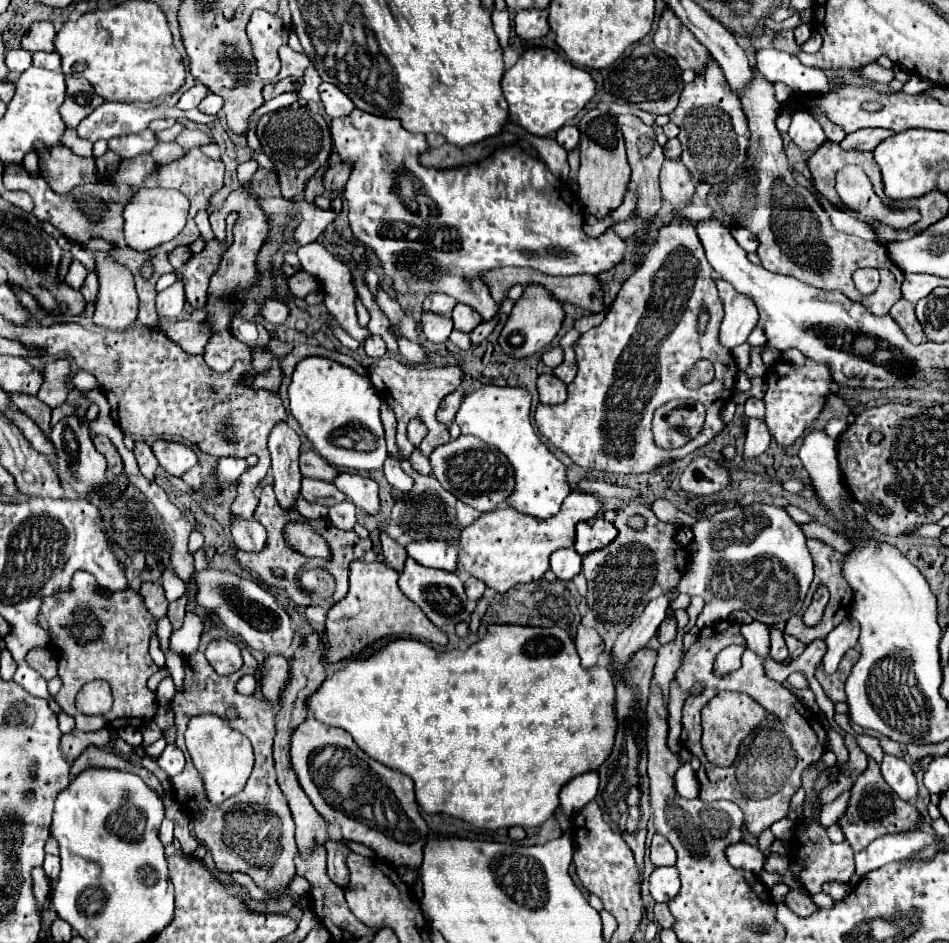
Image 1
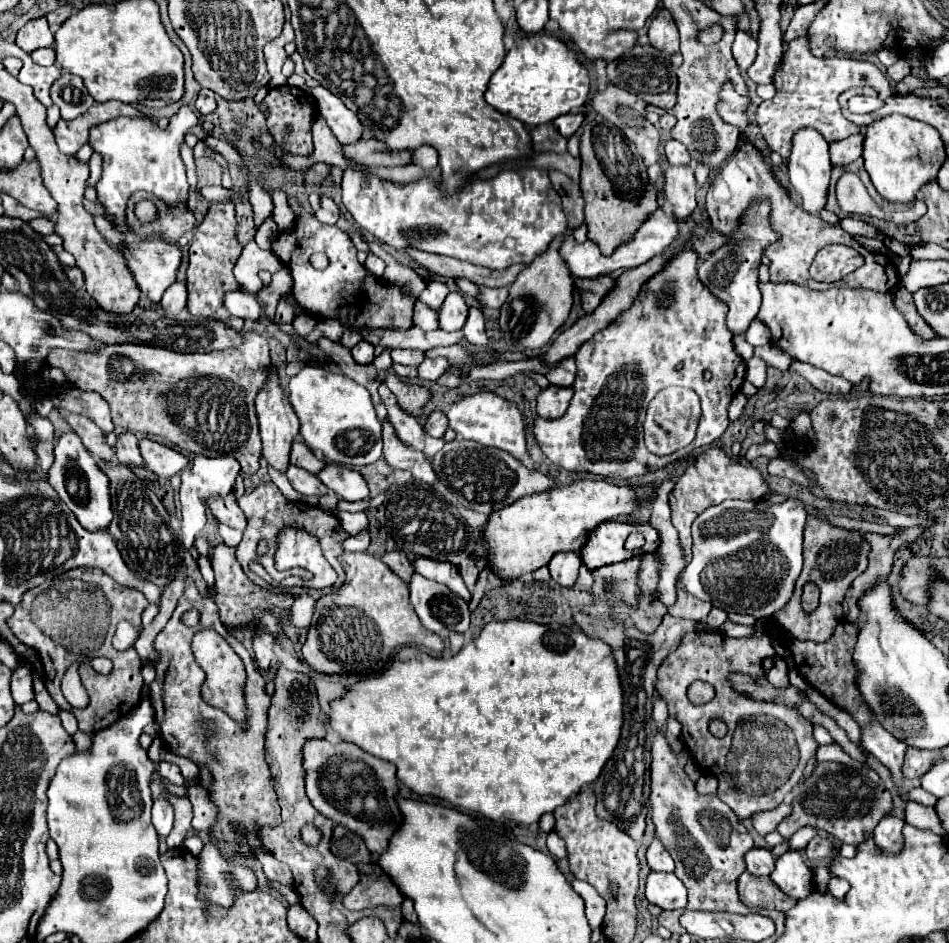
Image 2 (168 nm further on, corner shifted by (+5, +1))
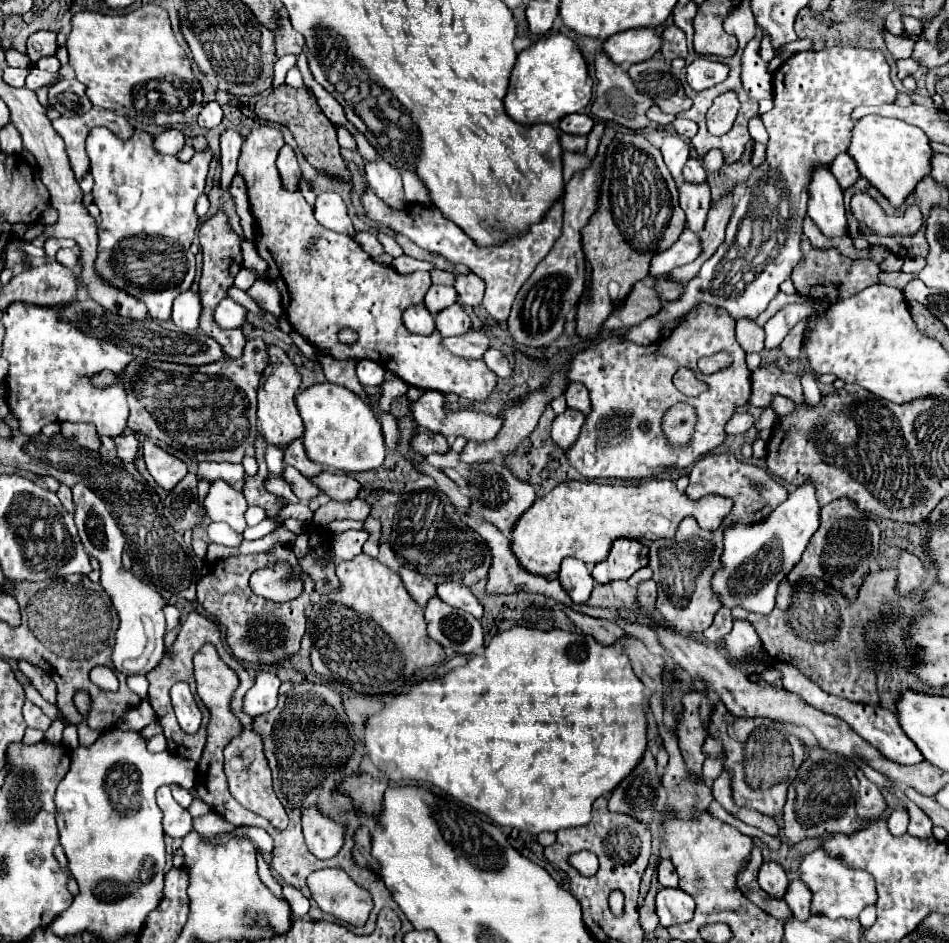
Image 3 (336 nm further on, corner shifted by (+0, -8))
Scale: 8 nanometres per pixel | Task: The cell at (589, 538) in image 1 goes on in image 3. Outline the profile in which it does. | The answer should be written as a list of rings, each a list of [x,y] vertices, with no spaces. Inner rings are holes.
[[[617,539],[611,555],[595,565],[593,577],[599,583],[611,583],[617,579],[629,579],[635,571],[647,565],[647,547],[633,539]]]

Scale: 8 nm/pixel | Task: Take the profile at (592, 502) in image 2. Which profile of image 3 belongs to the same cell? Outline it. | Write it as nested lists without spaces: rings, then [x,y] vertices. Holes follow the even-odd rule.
[[[653,479],[639,485],[565,481],[543,499],[537,499],[535,507],[531,507],[531,511],[519,519],[515,531],[511,531],[515,533],[511,549],[519,563],[531,573],[557,573],[565,557],[575,557],[583,563],[593,563],[595,567],[607,559],[613,541],[619,537],[637,541],[671,537],[685,515],[695,517],[701,529],[715,531],[731,513],[731,507],[731,499],[719,495],[707,495],[699,501],[691,501],[671,479]]]

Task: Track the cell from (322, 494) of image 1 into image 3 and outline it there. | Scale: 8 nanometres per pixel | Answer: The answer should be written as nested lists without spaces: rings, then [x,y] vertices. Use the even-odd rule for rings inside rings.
[[[289,465],[283,469],[281,479],[285,479],[285,481],[291,485],[293,493],[295,493],[303,503],[307,503],[309,499],[313,499],[313,497],[319,495],[319,489],[317,489],[307,477],[303,477],[297,469],[293,469],[293,467],[289,467]]]

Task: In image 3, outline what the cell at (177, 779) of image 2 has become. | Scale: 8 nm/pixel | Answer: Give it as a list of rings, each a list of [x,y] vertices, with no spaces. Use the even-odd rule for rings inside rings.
[[[171,785],[171,791],[173,791],[175,801],[177,801],[183,809],[189,809],[189,805],[191,805],[191,801],[193,801],[191,793],[189,793],[189,791],[185,791],[185,789],[183,789],[183,787],[179,787],[179,785]]]

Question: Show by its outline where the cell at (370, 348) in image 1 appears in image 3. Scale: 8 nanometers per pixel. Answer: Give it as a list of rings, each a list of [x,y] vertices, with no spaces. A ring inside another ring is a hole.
[[[359,361],[357,377],[359,377],[361,385],[365,385],[365,387],[379,387],[385,381],[385,371],[383,371],[383,367],[379,367],[379,363]]]

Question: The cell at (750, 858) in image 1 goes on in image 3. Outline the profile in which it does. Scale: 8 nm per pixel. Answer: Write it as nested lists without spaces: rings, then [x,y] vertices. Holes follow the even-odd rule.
[[[763,863],[759,869],[759,885],[773,897],[783,899],[789,887],[785,869],[779,863]]]

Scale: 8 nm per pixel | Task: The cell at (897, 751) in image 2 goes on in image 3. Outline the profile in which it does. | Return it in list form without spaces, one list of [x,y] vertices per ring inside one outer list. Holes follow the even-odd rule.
[[[775,661],[773,663],[775,669],[779,669],[783,673],[783,689],[785,691],[791,691],[795,695],[799,695],[807,705],[823,711],[823,713],[829,713],[829,715],[835,715],[839,719],[843,719],[845,723],[849,723],[853,727],[853,731],[857,731],[863,739],[867,739],[871,745],[875,745],[887,759],[895,761],[895,763],[903,763],[903,765],[917,765],[923,761],[923,755],[921,751],[917,749],[917,745],[905,735],[905,731],[901,729],[899,725],[899,719],[883,709],[883,707],[873,707],[873,705],[861,705],[861,703],[851,703],[847,699],[841,699],[841,697],[835,697],[835,695],[827,695],[823,693],[823,689],[819,689],[813,681],[809,681],[797,667],[793,667],[791,663],[783,663],[783,661]]]

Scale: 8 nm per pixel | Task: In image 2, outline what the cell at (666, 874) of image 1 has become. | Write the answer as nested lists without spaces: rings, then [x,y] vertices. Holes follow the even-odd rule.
[[[650,872],[646,880],[646,898],[662,910],[686,906],[686,888],[674,872]]]

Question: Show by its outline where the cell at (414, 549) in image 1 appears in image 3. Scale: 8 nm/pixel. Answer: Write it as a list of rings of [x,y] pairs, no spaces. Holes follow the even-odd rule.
[[[443,583],[437,587],[437,595],[441,601],[449,603],[451,607],[463,609],[471,613],[473,617],[481,619],[483,617],[483,605],[477,601],[477,597],[471,593],[471,589],[459,585],[459,583]]]

